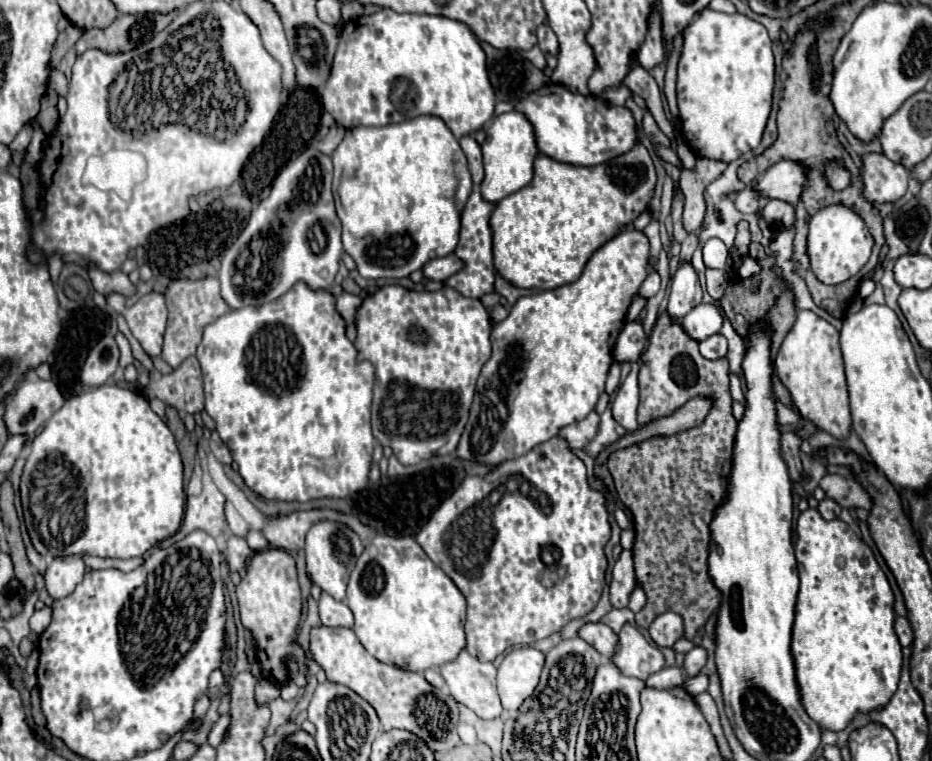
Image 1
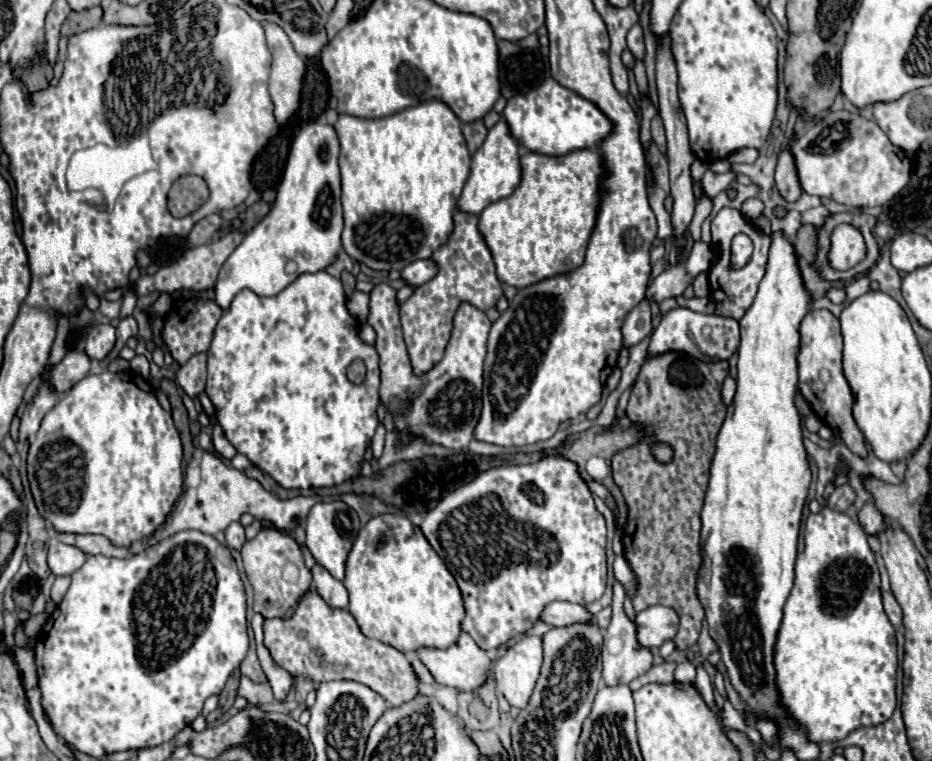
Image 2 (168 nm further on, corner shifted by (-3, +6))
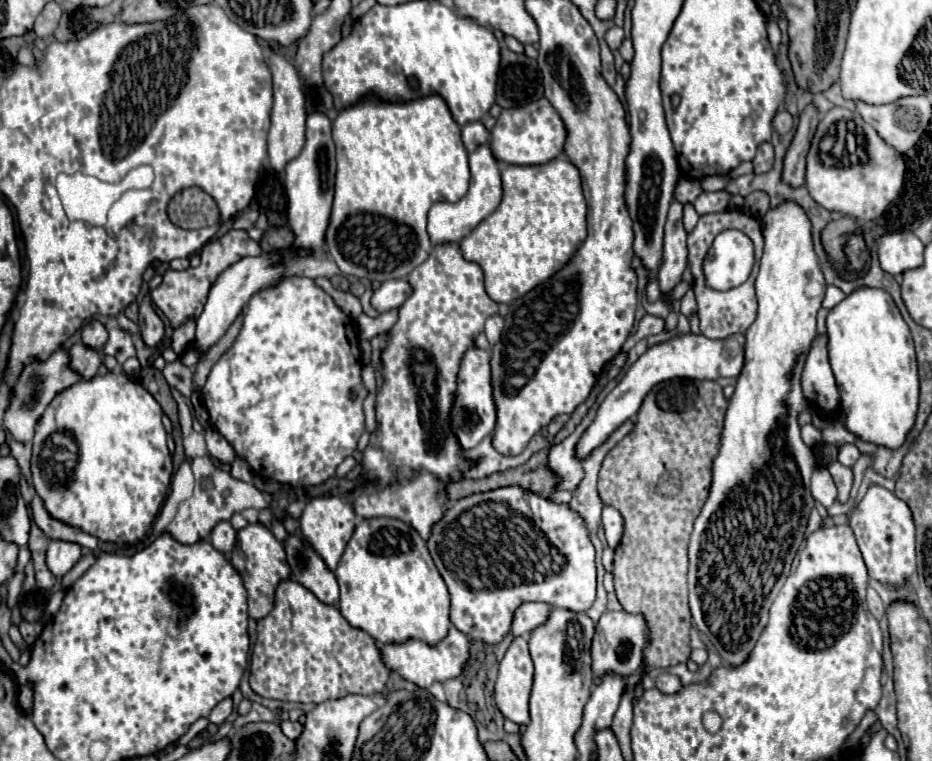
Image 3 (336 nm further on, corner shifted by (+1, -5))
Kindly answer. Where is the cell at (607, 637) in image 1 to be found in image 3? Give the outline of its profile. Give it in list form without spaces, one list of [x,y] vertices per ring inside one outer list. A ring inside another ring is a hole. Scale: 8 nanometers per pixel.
[[[524,603],[518,607],[514,621],[512,621],[512,635],[526,635],[532,631],[532,627],[540,627],[544,619],[548,619],[548,611],[552,607],[548,603]]]

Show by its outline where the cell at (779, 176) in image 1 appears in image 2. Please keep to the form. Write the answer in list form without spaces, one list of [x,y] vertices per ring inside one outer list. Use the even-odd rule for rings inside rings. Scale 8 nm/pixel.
[[[848,110],[832,112],[832,120],[836,120],[836,116],[852,120],[852,128],[856,128],[856,132],[852,132],[852,140],[848,140],[840,152],[828,152],[828,156],[812,152],[812,136],[816,136],[816,128],[808,128],[808,132],[792,144],[802,190],[812,196],[832,198],[848,208],[874,208],[889,204],[910,180],[910,158],[888,140],[874,120]]]

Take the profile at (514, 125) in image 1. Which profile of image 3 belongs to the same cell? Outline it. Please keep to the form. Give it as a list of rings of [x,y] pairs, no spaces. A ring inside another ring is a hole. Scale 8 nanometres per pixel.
[[[480,145],[474,153],[470,153],[470,189],[468,193],[456,203],[434,203],[428,211],[428,235],[432,243],[444,241],[462,241],[482,219],[486,219],[502,199],[502,179],[498,161],[490,149],[490,145]]]

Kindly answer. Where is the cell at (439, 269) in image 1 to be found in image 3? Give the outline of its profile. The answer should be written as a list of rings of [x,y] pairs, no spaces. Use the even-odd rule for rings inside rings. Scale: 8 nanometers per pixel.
[[[390,279],[390,281],[384,281],[378,291],[374,291],[372,305],[380,313],[384,313],[394,307],[400,307],[404,299],[408,299],[408,295],[412,295],[412,285],[406,279]]]

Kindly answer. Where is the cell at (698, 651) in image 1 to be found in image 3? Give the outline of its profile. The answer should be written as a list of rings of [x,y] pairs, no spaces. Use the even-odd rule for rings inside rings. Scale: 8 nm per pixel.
[[[662,673],[656,679],[656,689],[662,691],[662,693],[676,693],[676,691],[680,691],[680,687],[682,687],[680,677],[676,677],[672,673]]]

